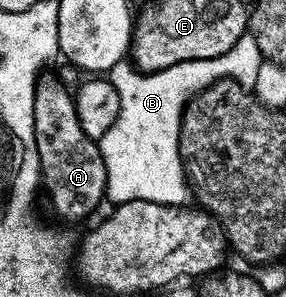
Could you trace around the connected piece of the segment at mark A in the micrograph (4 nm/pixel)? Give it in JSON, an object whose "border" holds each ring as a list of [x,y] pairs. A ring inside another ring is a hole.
{"border":[[[41,73],[34,92],[34,140],[40,157],[42,190],[48,193],[58,217],[76,222],[86,217],[100,201],[105,201],[106,164],[99,141],[82,132],[75,97],[67,94],[63,84],[48,73]]]}

